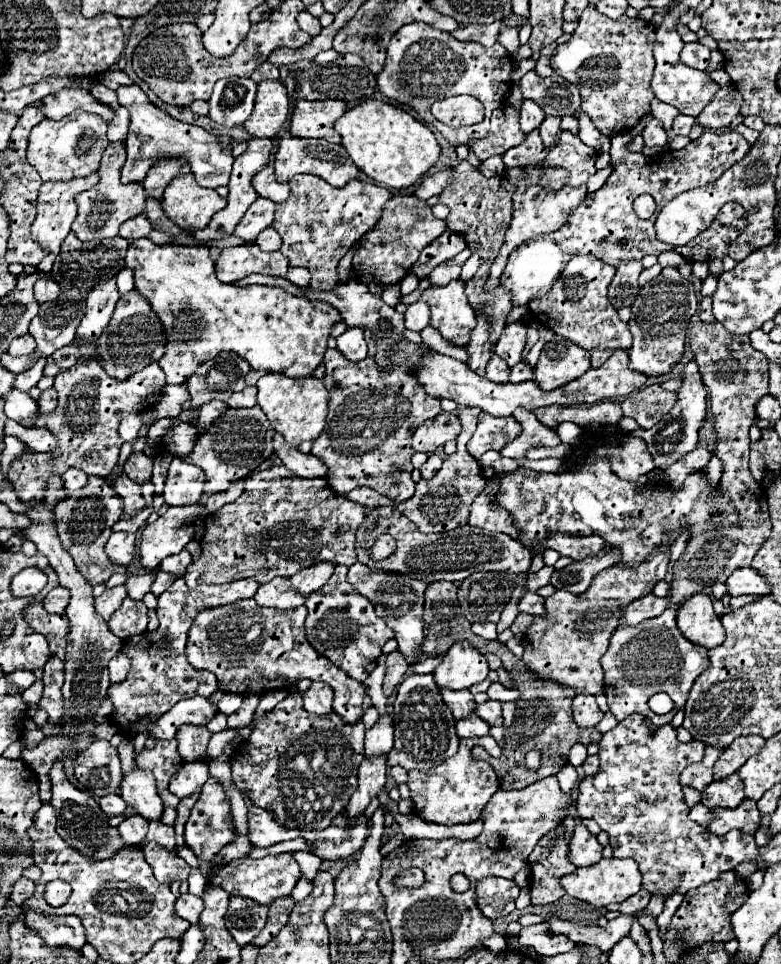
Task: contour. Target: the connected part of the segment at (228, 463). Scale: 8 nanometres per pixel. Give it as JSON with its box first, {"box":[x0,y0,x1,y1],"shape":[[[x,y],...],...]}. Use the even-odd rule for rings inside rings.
{"box":[181,407,275,495],"shape":[[[259,407],[231,409],[219,415],[215,423],[211,423],[211,427],[199,435],[193,451],[181,459],[185,463],[191,463],[203,469],[205,473],[205,493],[203,495],[221,493],[221,491],[227,491],[227,485],[231,485],[231,481],[239,481],[247,477],[253,469],[257,469],[273,453],[273,443],[271,443],[273,435],[275,435],[275,429],[271,427],[269,419]],[[231,429],[243,429],[243,431],[231,433]]]}

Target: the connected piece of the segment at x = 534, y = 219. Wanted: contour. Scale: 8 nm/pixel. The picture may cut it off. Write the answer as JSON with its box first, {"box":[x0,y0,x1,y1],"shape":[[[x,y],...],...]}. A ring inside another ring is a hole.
{"box":[485,131,597,291],"shape":[[[563,131],[559,135],[557,145],[549,151],[549,155],[539,165],[535,165],[535,171],[533,171],[533,165],[523,167],[527,175],[525,179],[517,181],[517,189],[513,195],[513,219],[511,219],[505,243],[501,247],[501,253],[491,265],[491,275],[489,275],[489,281],[485,283],[485,291],[493,291],[499,285],[499,275],[503,273],[507,257],[513,249],[531,241],[533,237],[557,231],[563,223],[567,223],[571,211],[587,195],[585,183],[597,171],[595,159],[597,159],[597,151],[593,147],[587,147],[577,135]]]}

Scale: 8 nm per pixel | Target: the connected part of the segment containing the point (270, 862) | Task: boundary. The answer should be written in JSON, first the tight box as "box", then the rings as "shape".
{"box":[219,853,301,905],"shape":[[[291,853],[267,855],[263,859],[235,859],[219,867],[219,887],[223,887],[229,895],[249,897],[263,905],[269,905],[277,897],[289,895],[295,883],[299,881],[299,877],[301,877],[301,871],[297,861],[291,857]]]}

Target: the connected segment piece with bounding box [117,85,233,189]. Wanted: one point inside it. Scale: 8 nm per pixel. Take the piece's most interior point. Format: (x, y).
(154, 134)

